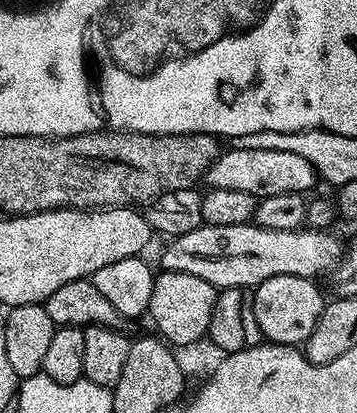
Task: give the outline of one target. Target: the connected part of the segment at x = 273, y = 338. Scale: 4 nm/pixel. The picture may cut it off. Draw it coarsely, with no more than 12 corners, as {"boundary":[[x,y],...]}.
{"boundary":[[311,277],[252,289],[260,336],[303,346],[326,304]]}

